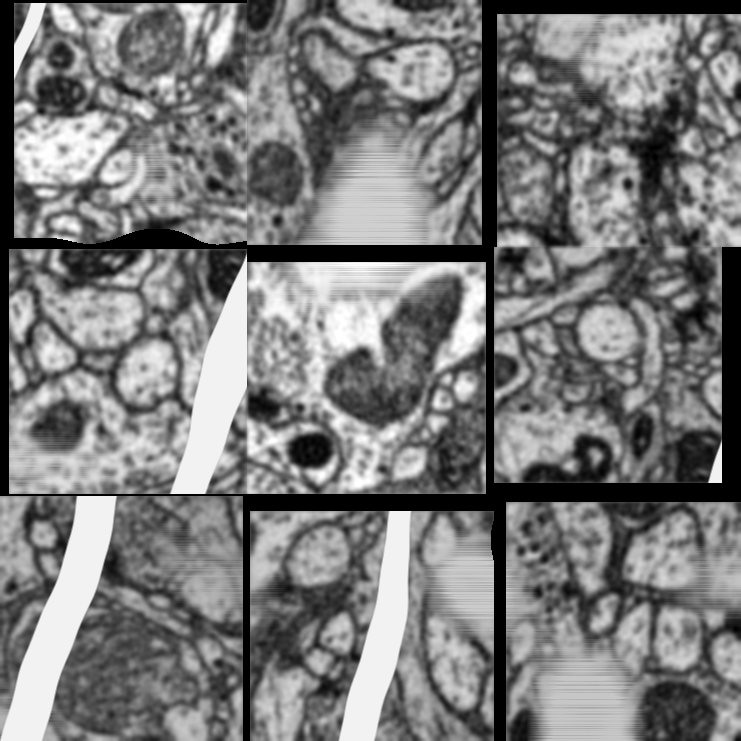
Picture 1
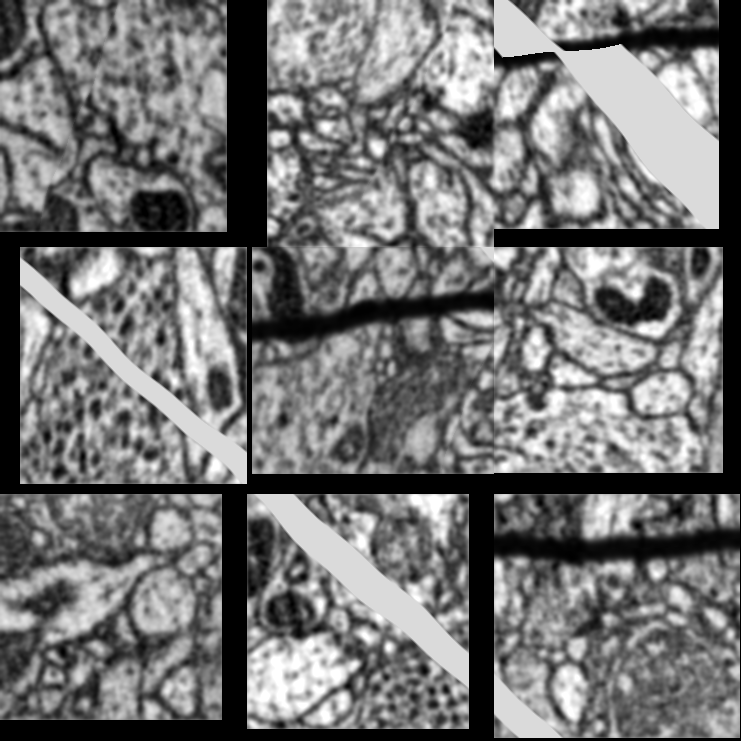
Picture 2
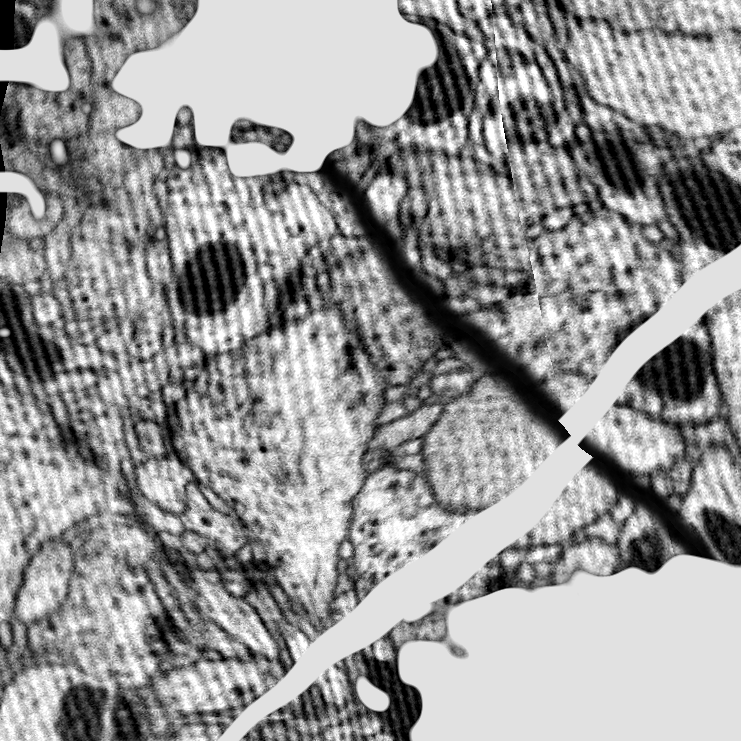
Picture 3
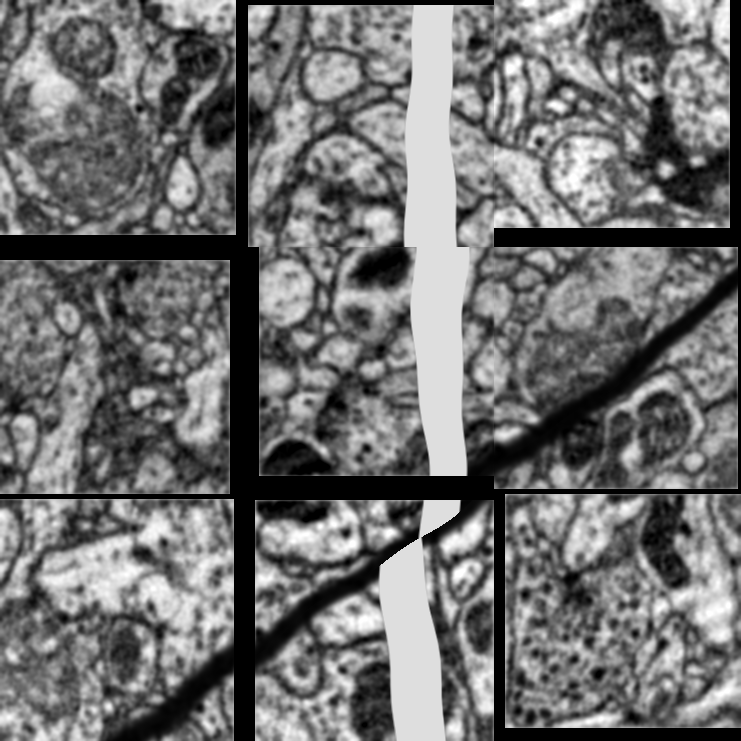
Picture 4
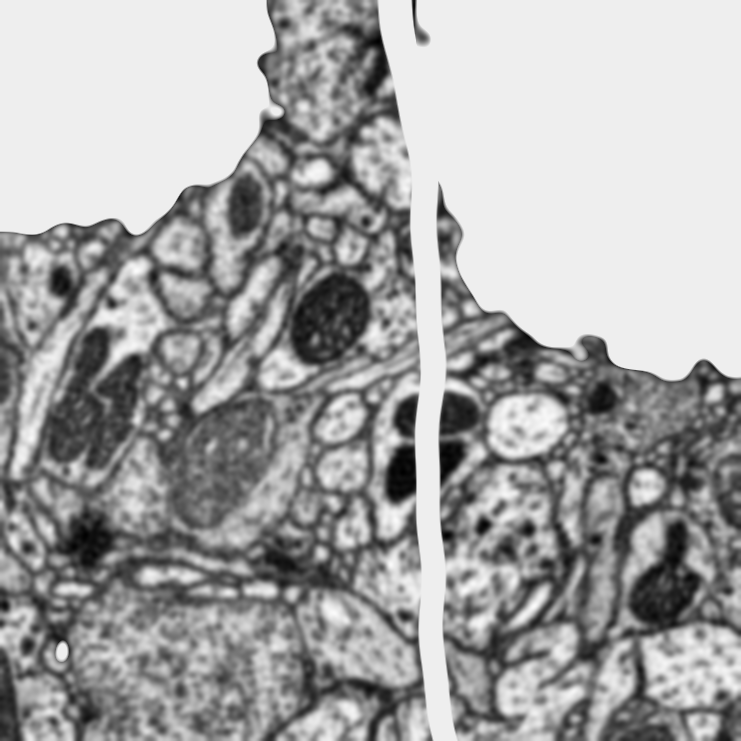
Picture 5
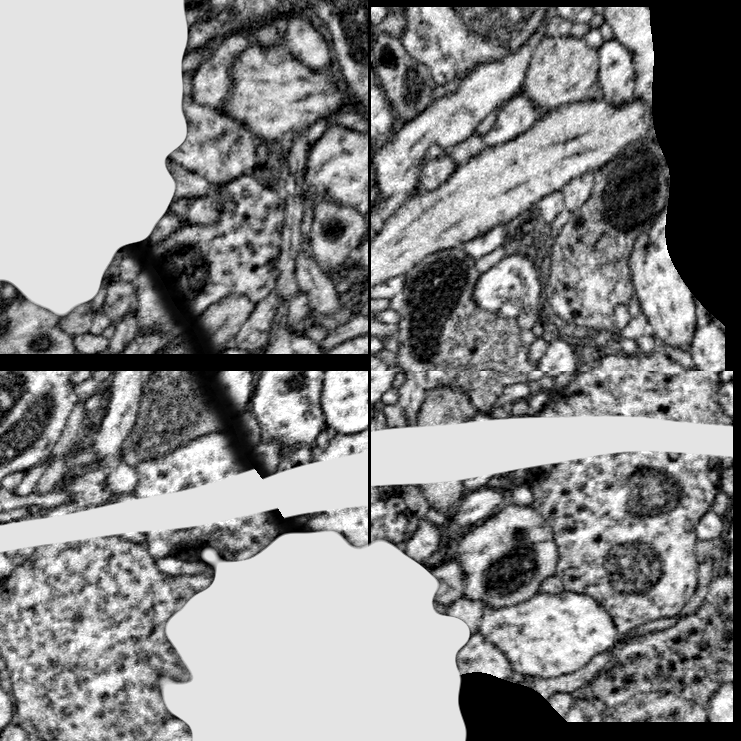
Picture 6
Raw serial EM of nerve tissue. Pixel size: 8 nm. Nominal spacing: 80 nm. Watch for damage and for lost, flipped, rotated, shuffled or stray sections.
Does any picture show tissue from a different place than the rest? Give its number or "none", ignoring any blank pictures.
3

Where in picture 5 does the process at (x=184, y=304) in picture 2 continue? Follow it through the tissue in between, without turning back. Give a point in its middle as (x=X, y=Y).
(x=237, y=206)

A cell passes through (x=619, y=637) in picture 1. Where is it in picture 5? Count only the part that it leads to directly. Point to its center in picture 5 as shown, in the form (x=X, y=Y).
(x=243, y=309)

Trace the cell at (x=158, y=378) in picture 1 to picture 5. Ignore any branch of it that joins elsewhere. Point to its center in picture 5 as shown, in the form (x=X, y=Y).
(x=525, y=688)

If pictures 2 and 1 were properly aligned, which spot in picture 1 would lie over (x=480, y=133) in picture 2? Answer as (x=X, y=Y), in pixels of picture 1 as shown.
(x=645, y=124)

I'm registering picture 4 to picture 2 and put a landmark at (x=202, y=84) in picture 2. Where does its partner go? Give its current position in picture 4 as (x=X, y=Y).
(x=201, y=626)

